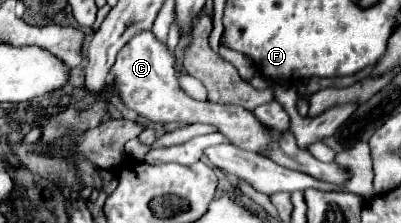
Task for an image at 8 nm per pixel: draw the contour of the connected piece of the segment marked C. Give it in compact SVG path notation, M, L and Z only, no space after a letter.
M144 30L140 34L136 34L134 38L130 38L130 42L118 52L118 58L116 58L116 64L112 66L112 76L120 88L120 98L126 102L128 108L136 110L140 116L146 116L148 120L154 120L154 122L186 122L186 124L192 124L192 122L204 122L204 124L214 124L218 126L218 130L238 148L244 148L244 150L250 150L250 152L256 152L256 154L262 154L270 160L274 160L276 164L284 166L284 168L290 168L290 170L298 170L298 172L304 172L304 174L310 174L314 178L320 178L324 182L332 182L332 184L338 184L342 186L346 182L346 172L340 170L334 162L330 164L324 164L320 160L316 160L308 150L300 150L296 146L296 140L292 138L292 132L290 130L284 130L284 132L278 132L278 130L272 130L268 126L264 126L262 122L258 122L258 118L242 108L242 106L236 106L236 104L218 104L218 102L213 102L217 104L212 104L212 102L198 102L190 96L186 96L180 86L178 86L178 80L176 80L176 72L174 72L174 56L168 48L166 42L160 42L152 30Z

